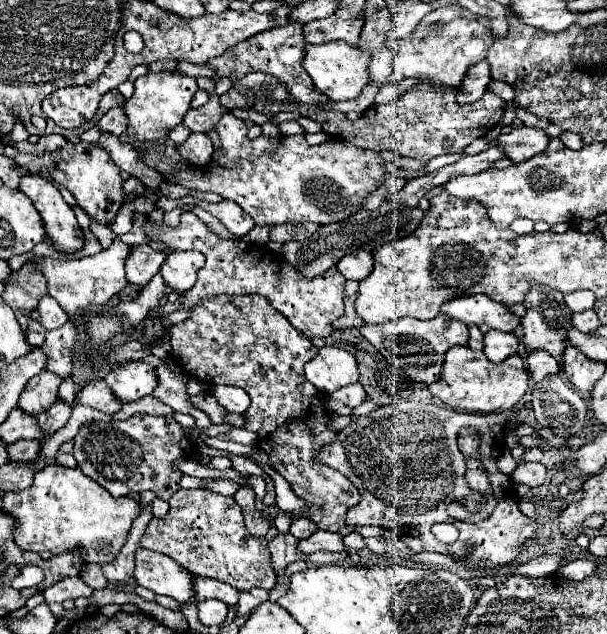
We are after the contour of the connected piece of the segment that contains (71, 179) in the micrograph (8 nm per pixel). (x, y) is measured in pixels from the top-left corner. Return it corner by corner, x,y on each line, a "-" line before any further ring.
82,142
78,144
68,144
56,152
44,152
40,156
36,154
18,154
16,164
22,164
28,168
32,174
38,174
40,170
48,172
56,184
66,186
72,196
76,198
76,204
98,224
110,226
124,202
124,192
122,192
122,178
118,168
110,164
110,158
106,156
106,150
102,150
96,144
84,146

